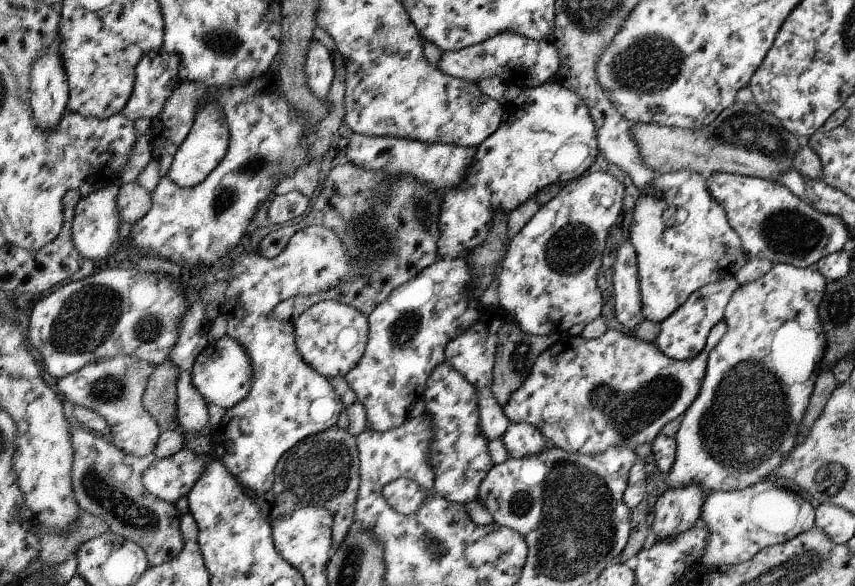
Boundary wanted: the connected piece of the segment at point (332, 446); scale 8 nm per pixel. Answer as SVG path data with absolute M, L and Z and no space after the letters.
M332 426L325 432L314 434L298 442L278 462L276 478L270 492L260 494L246 491L252 503L257 503L266 514L266 520L272 520L282 514L291 514L298 508L316 506L326 508L334 515L336 523L333 530L333 547L345 542L347 535L355 525L357 497L360 493L360 459L357 440L347 430Z

